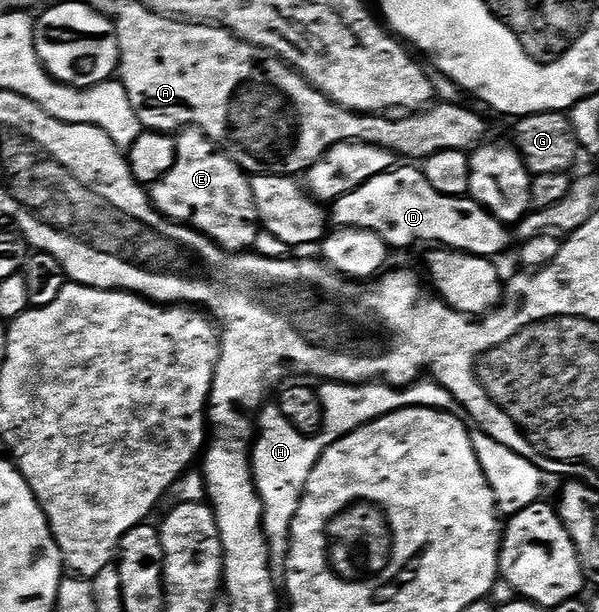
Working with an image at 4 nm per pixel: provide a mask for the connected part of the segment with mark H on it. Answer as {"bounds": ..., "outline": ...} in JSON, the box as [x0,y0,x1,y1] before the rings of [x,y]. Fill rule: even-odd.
{"bounds":[251,379,467,586],"outline":[[[420,379],[410,386],[396,388],[381,381],[352,384],[323,382],[317,388],[322,407],[321,429],[314,435],[300,433],[280,413],[277,404],[263,406],[256,421],[256,436],[251,448],[251,467],[254,484],[257,485],[258,495],[262,503],[262,528],[269,545],[269,563],[272,569],[273,583],[283,586],[286,582],[287,555],[290,552],[291,523],[295,519],[299,501],[306,491],[308,477],[315,468],[319,457],[326,451],[326,443],[333,445],[334,435],[340,440],[338,433],[346,436],[372,420],[386,416],[406,407],[434,408],[456,415],[458,419],[467,418],[466,411],[452,397],[450,391],[444,389],[431,379]]]}

